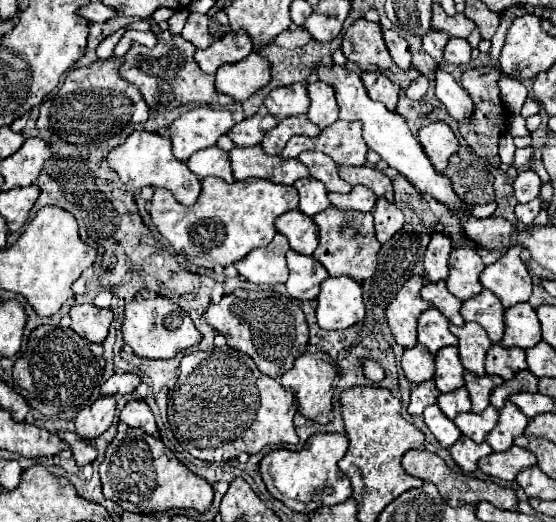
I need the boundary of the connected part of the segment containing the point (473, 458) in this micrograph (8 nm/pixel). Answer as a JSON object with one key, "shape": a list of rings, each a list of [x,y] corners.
{"shape":[[[460,436],[458,442],[454,446],[450,446],[450,454],[454,458],[454,462],[464,470],[464,472],[474,472],[478,468],[478,460],[482,456],[492,454],[492,448],[482,442],[476,444],[474,440],[470,440],[468,436]]]}

